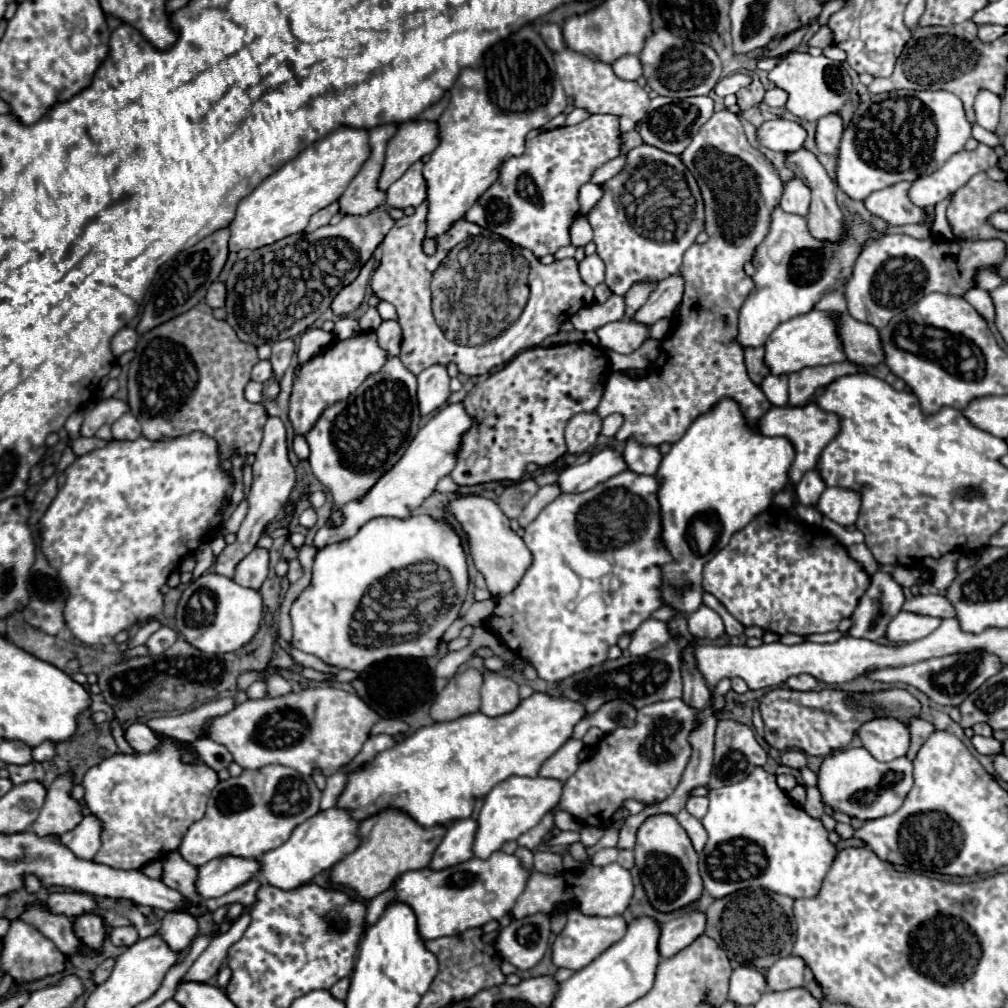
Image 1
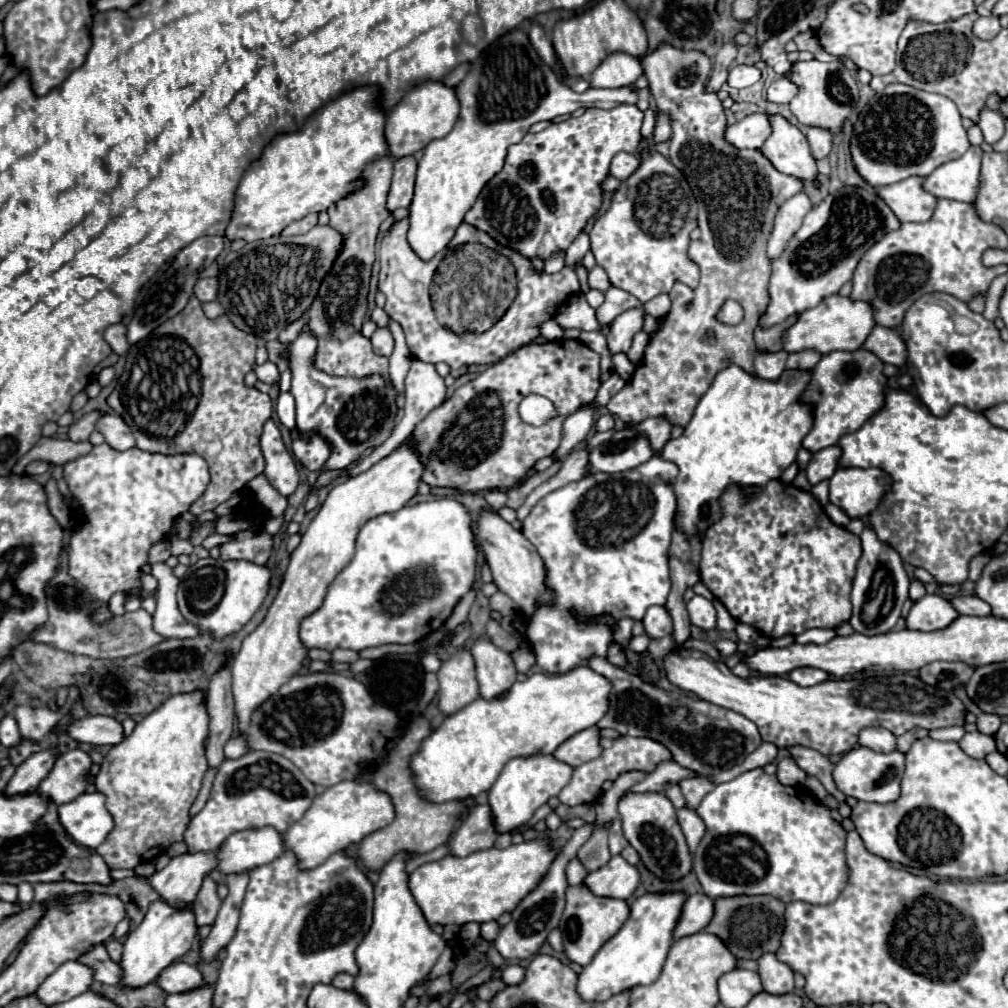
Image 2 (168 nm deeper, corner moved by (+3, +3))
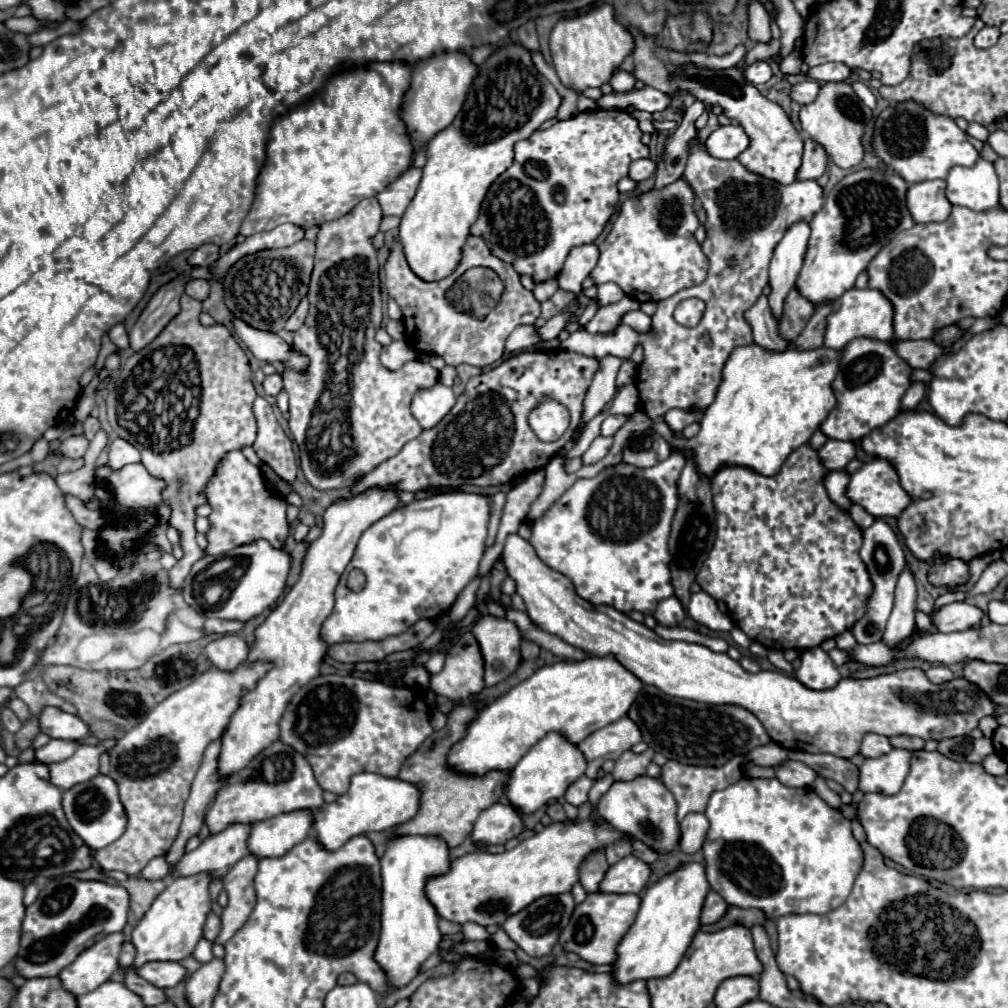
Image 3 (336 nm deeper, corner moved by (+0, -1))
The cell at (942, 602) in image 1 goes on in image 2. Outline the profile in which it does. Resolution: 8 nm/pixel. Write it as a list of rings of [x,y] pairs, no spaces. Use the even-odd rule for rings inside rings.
[[[953,596],[949,602],[953,604],[953,608],[959,614],[971,614],[971,616],[989,616],[991,614],[991,608],[977,596]]]

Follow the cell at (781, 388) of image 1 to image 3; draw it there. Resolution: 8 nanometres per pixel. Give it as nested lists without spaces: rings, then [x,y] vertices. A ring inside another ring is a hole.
[[[760,296],[754,302],[754,306],[744,314],[744,318],[752,326],[756,344],[760,344],[768,350],[784,350],[788,346],[788,342],[782,340],[780,334],[778,334],[778,324],[776,324],[774,314],[768,306],[768,298]]]

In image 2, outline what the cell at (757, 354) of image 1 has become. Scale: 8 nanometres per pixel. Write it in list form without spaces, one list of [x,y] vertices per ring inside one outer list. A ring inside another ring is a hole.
[[[791,316],[791,318],[787,318],[783,324],[777,324],[777,326],[767,328],[767,330],[757,328],[755,334],[753,334],[757,350],[765,350],[765,352],[777,352],[777,350],[781,350],[781,348],[783,348],[783,344],[781,344],[781,334],[783,334],[783,330],[785,330],[787,326],[791,326],[791,324],[795,322],[795,318],[797,318],[797,316]]]

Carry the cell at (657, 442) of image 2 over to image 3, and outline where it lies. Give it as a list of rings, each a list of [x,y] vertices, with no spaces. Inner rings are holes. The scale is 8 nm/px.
[[[672,408],[672,410],[668,410],[668,414],[664,414],[664,420],[666,420],[666,424],[668,424],[672,430],[680,432],[680,430],[684,430],[688,424],[700,422],[702,416],[704,416],[704,410],[680,410],[680,408]]]

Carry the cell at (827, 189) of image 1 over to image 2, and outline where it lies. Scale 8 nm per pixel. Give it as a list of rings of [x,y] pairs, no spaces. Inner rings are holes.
[[[769,116],[769,118],[773,124],[773,134],[761,146],[765,158],[771,160],[771,164],[779,172],[819,188],[821,186],[821,182],[817,180],[819,170],[809,150],[807,138],[801,134],[797,126],[789,124],[785,118],[781,116]]]

